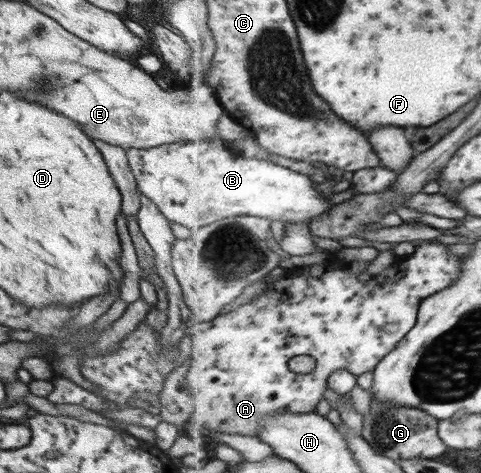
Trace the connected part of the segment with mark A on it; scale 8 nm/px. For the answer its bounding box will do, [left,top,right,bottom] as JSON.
[183,243,463,437]

